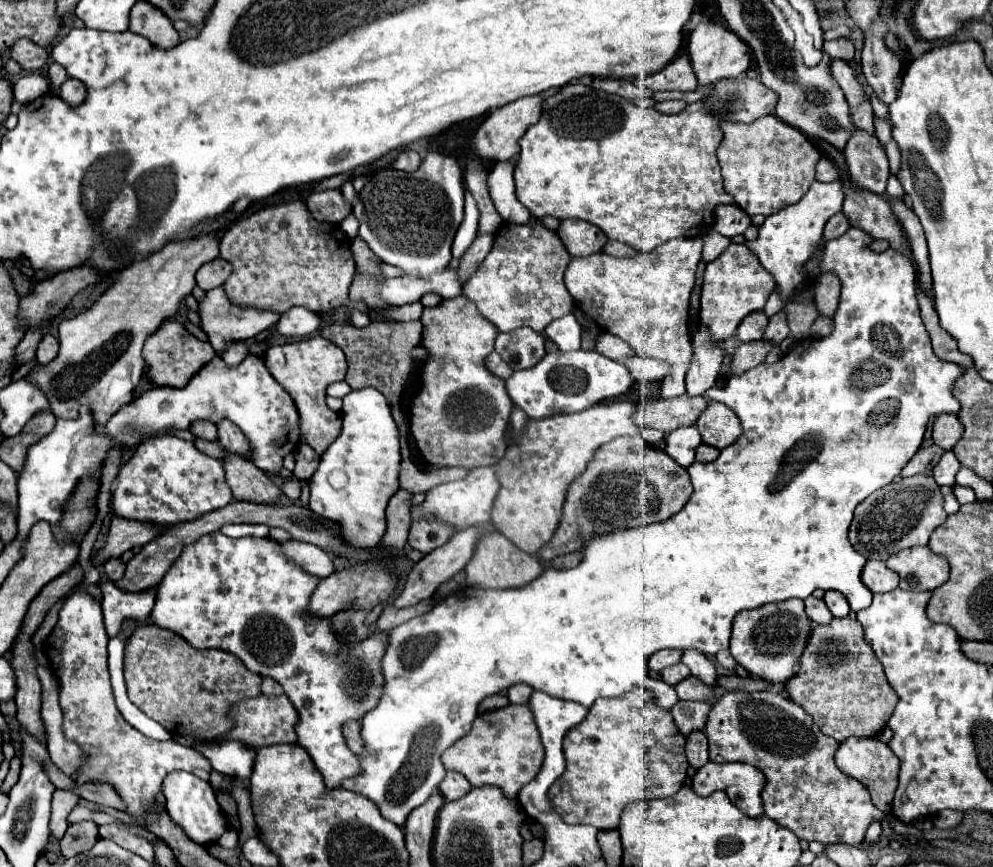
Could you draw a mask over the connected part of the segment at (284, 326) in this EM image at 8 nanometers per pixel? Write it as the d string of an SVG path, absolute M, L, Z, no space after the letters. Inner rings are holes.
M290 308L276 322L276 330L282 336L290 336L290 338L310 336L312 332L318 330L318 326L320 326L320 316L312 314L306 308Z

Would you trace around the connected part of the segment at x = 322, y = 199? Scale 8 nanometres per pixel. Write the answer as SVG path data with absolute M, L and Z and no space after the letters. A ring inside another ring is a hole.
M340 190L314 192L314 194L308 196L306 206L314 214L314 218L320 220L320 222L326 220L326 222L332 222L332 224L340 224L350 214L350 206L342 198Z

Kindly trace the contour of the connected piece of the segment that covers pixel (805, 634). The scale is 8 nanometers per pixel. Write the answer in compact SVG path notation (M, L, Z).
M798 598L764 604L754 610L742 610L734 618L730 654L752 676L758 676L770 684L784 684L796 674L796 664L810 638L810 620L804 612L804 602Z

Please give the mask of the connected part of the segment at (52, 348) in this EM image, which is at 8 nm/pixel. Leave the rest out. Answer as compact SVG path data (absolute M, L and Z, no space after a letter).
M44 334L38 346L38 352L36 352L36 360L48 364L56 354L58 354L58 340L52 334Z

